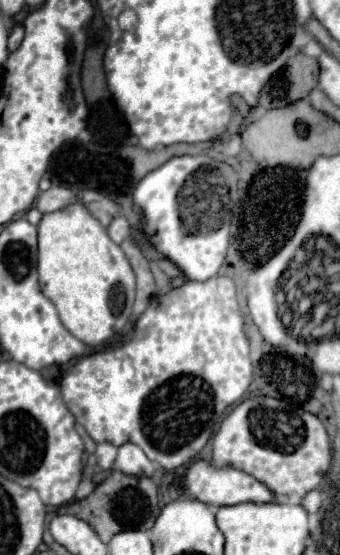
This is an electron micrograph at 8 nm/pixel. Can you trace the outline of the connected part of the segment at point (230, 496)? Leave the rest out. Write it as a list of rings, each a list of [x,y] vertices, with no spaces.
[[[198,460],[184,476],[184,490],[206,504],[214,504],[214,506],[230,506],[230,504],[240,504],[240,502],[254,502],[254,504],[266,504],[266,502],[276,502],[276,494],[262,484],[260,480],[256,480],[254,476],[242,472],[242,470],[234,470],[232,466],[226,468],[216,468],[206,460]]]

